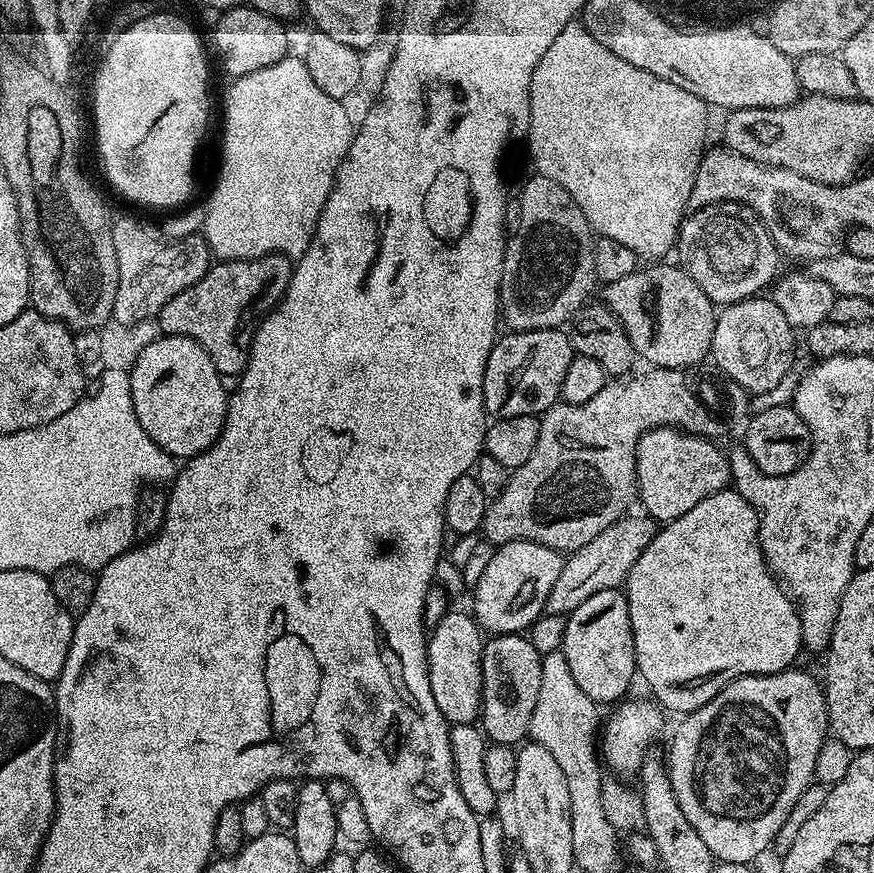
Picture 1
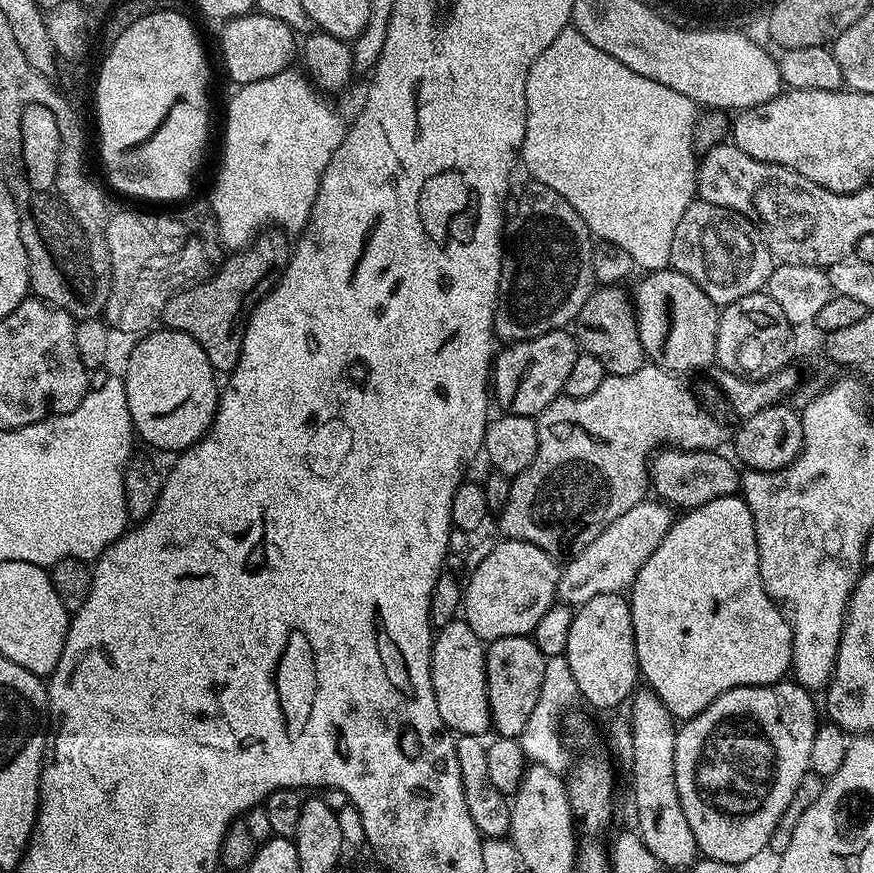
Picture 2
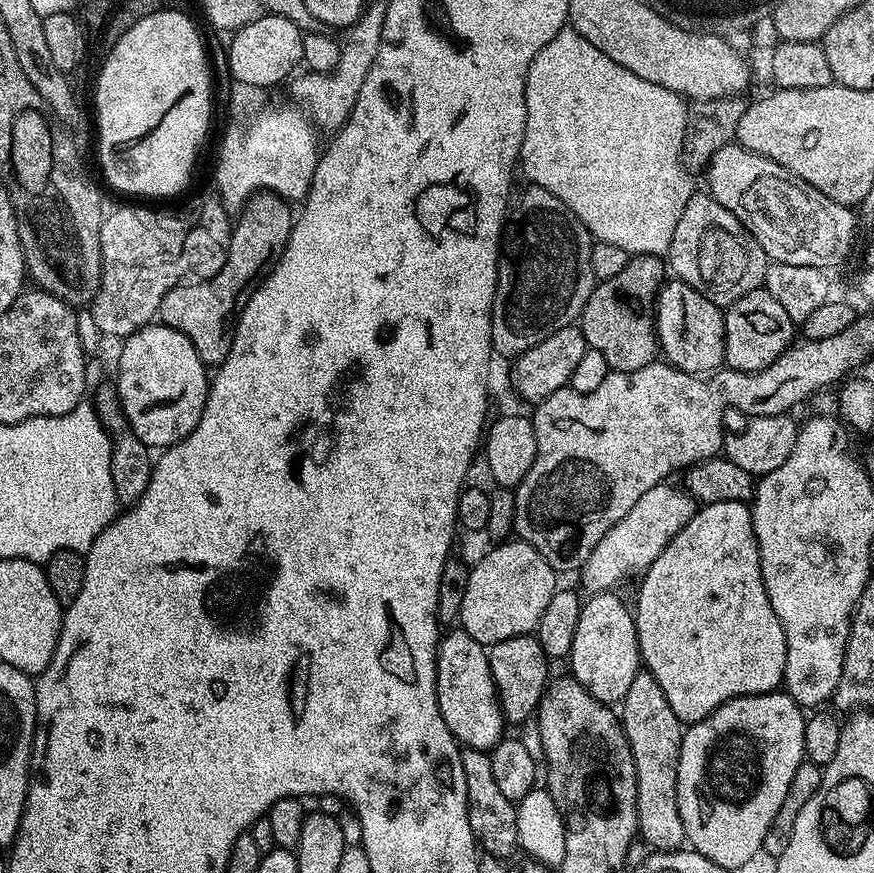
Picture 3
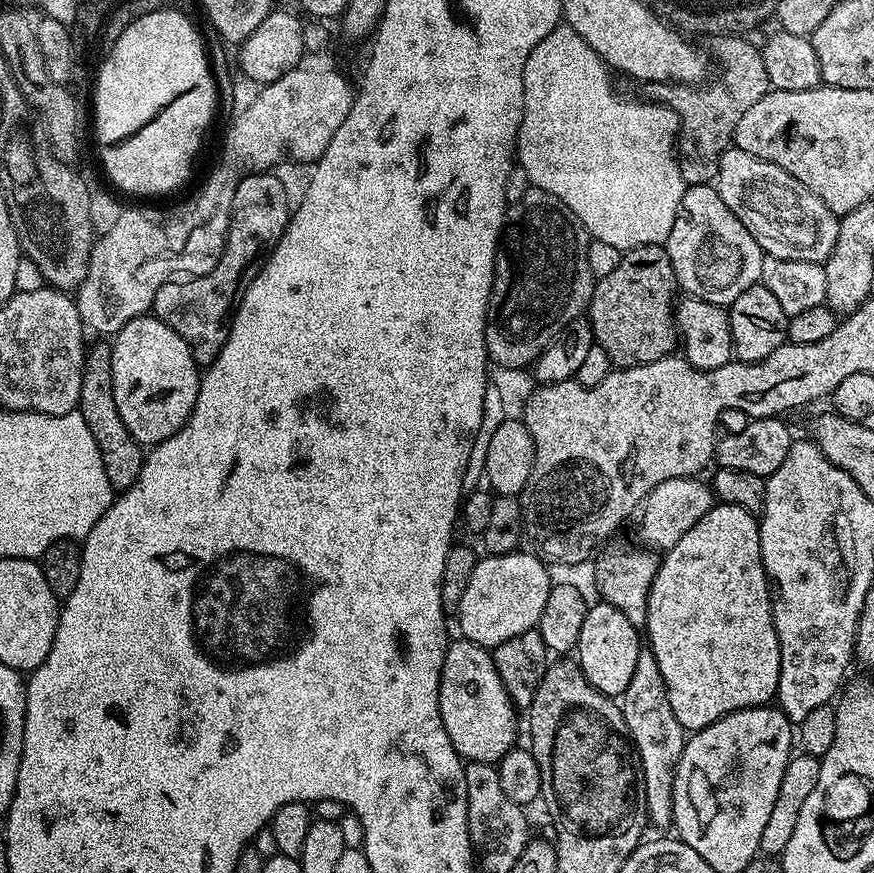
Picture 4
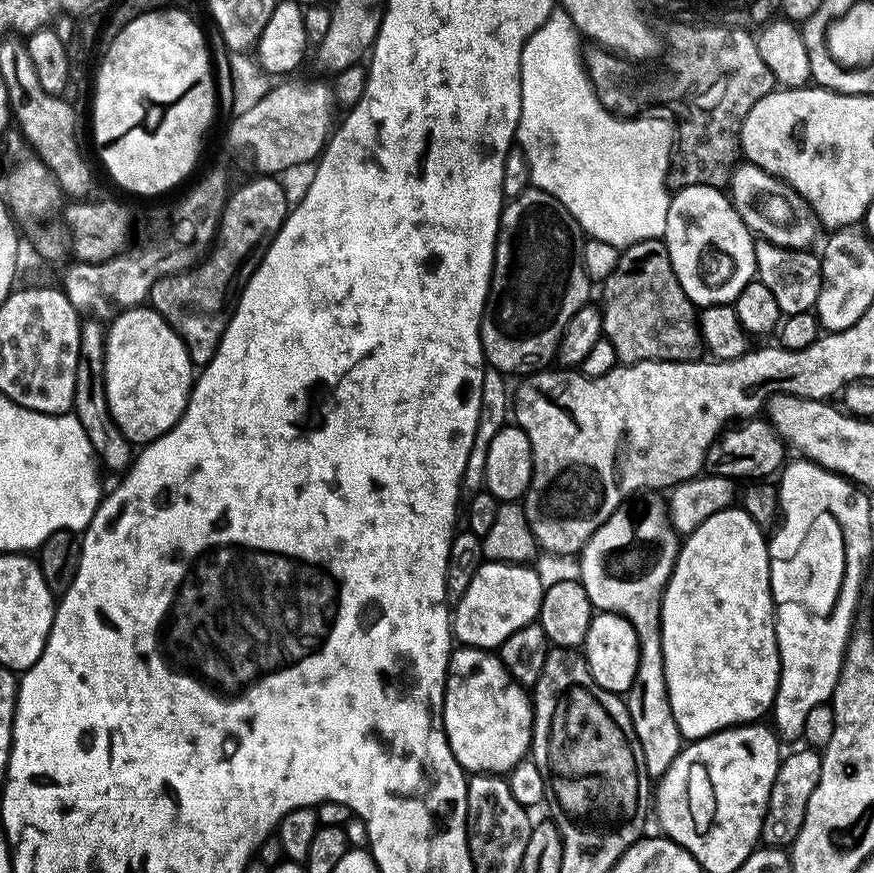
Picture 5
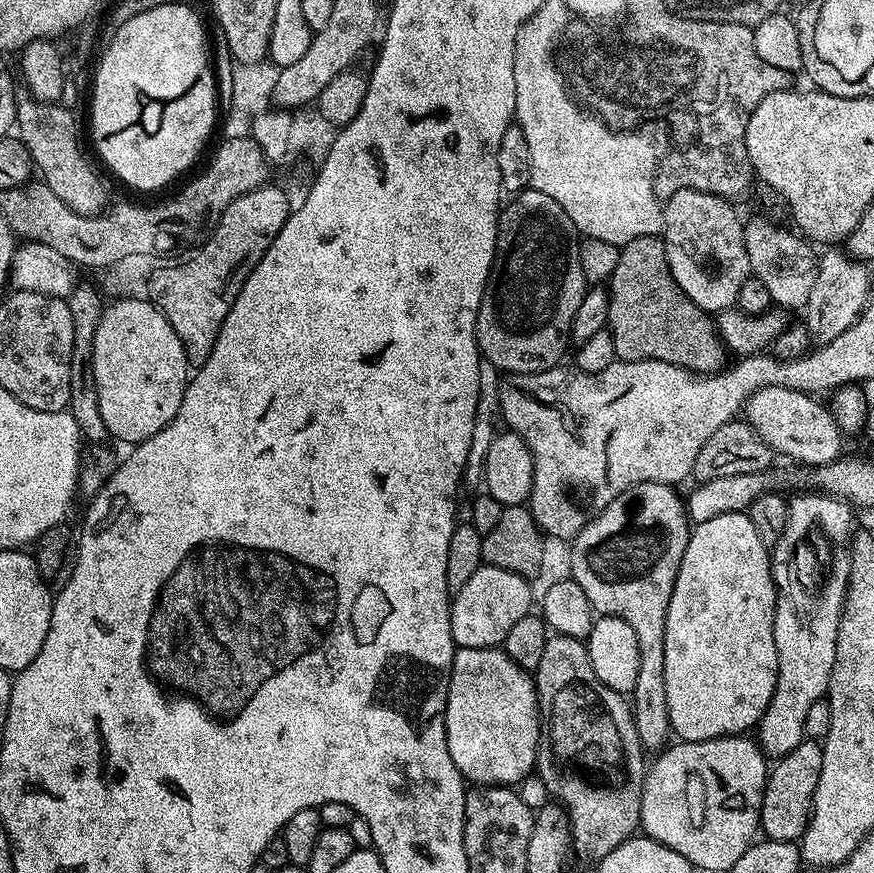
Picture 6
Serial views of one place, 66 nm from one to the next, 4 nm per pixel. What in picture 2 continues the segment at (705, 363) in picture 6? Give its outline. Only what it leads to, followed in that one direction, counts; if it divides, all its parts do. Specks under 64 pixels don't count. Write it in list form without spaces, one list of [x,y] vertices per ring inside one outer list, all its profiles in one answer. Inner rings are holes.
[[[620,286],[597,287],[586,298],[582,310],[578,310],[574,321],[574,335],[580,352],[590,354],[602,362],[605,373],[610,376],[634,374],[644,367],[646,357],[638,338],[636,310],[633,301]]]

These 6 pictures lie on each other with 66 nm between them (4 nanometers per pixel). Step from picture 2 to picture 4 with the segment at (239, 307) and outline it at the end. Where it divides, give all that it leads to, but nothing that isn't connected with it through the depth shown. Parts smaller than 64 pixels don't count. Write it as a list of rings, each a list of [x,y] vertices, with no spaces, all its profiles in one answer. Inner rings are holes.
[[[271,171],[254,172],[241,175],[237,180],[232,199],[232,217],[228,223],[228,241],[222,250],[222,258],[218,262],[218,266],[214,266],[214,270],[201,276],[163,284],[158,290],[158,294],[154,294],[151,311],[157,320],[170,326],[170,330],[174,330],[174,334],[178,334],[182,338],[182,342],[186,342],[186,346],[190,346],[190,354],[196,359],[197,365],[213,364],[218,358],[218,354],[222,354],[222,346],[226,346],[232,317],[240,306],[240,299],[244,297],[244,292],[250,286],[250,282],[254,282],[254,278],[260,273],[262,266],[270,258],[270,254],[278,246],[278,242],[284,237],[290,215],[288,192],[284,189],[283,182],[272,175],[276,174]]]

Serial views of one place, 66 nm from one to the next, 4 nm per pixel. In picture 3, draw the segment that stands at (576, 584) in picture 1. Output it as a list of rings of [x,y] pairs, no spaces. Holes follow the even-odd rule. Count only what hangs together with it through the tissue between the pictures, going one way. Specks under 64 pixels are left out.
[[[665,482],[654,486],[654,490],[646,490],[638,502],[630,509],[630,514],[622,518],[594,546],[590,558],[586,558],[584,567],[579,569],[579,587],[585,593],[595,594],[598,592],[610,592],[623,582],[627,576],[643,574],[648,571],[648,567],[666,550],[668,543],[694,518],[698,507],[698,501],[688,493],[683,487],[675,488],[672,482]]]

